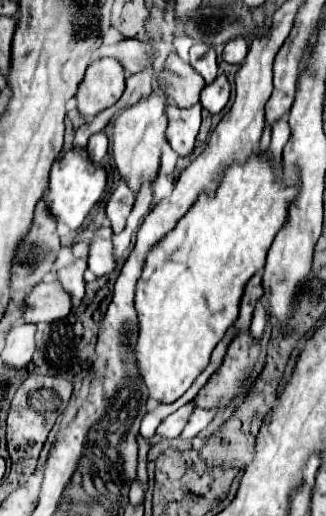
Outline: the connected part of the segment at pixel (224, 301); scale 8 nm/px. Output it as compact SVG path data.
M254 150L246 164L230 166L216 194L200 196L190 212L178 222L176 230L170 232L148 254L144 272L136 288L136 312L140 318L136 360L140 366L140 374L148 386L150 398L164 404L176 402L210 364L212 350L238 318L240 298L244 294L246 282L260 268L264 268L268 248L278 230L284 226L288 206L296 192L296 186L282 186L280 178L272 170L268 154L260 156L258 150Z

